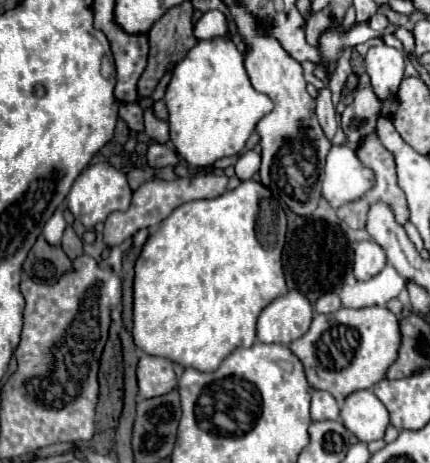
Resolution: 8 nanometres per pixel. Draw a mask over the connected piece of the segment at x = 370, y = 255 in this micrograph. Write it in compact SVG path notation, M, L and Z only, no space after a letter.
M371 239L357 243L353 271L355 271L355 277L359 281L365 281L365 279L375 277L385 265L387 265L387 257L385 257L383 247L379 247Z

